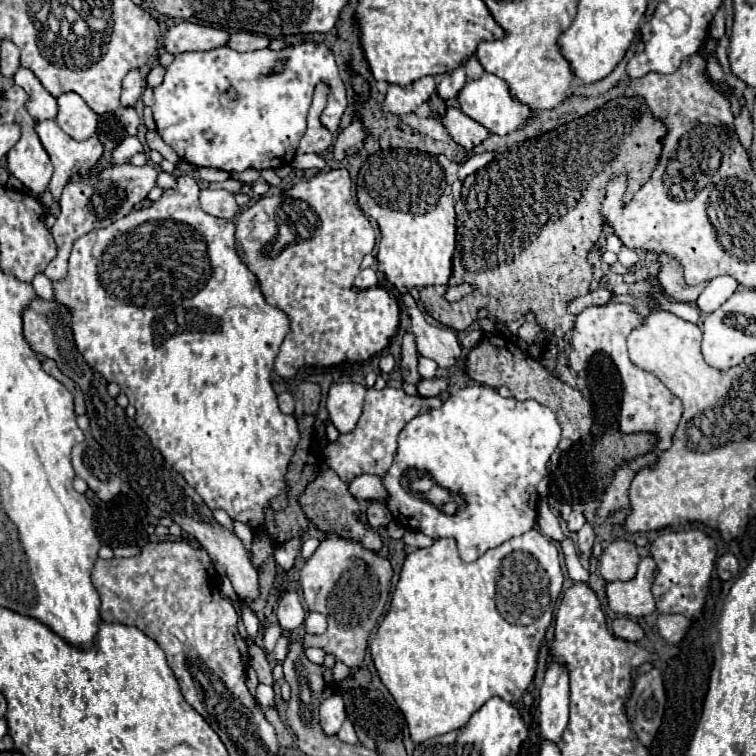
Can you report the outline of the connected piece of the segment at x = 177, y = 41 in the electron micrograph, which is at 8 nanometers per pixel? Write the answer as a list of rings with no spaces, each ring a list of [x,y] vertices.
[[[185,21],[185,23],[173,25],[165,33],[163,47],[167,53],[179,55],[179,53],[187,53],[187,51],[195,53],[195,51],[217,49],[217,47],[223,47],[227,43],[227,39],[229,39],[229,35],[221,29]]]

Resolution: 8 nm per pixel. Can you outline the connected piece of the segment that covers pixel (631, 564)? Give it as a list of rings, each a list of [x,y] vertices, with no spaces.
[[[615,539],[609,543],[601,557],[599,557],[599,569],[601,577],[609,581],[629,581],[639,565],[641,557],[637,551],[637,545],[625,539]]]

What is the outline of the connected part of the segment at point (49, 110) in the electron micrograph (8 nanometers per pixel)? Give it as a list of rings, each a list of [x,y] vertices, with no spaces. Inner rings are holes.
[[[21,67],[15,73],[13,81],[15,81],[15,85],[23,87],[25,93],[29,95],[27,111],[35,121],[45,121],[45,119],[57,117],[57,99],[39,83],[39,79],[29,69]]]

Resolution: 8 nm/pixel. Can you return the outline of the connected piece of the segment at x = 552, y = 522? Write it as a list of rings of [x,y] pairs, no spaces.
[[[541,499],[541,501],[539,501],[537,525],[539,525],[539,529],[541,529],[545,535],[549,535],[551,539],[555,539],[555,541],[561,541],[561,539],[563,539],[563,533],[561,533],[561,527],[559,527],[559,519],[551,513],[547,499]]]

